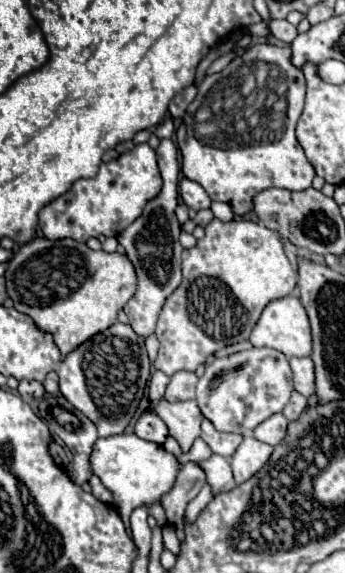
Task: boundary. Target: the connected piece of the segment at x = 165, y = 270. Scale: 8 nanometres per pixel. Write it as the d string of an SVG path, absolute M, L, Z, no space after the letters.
M162 139L160 147L156 149L156 155L158 155L158 167L162 175L162 189L154 199L146 203L142 215L130 227L126 227L126 231L118 235L118 243L126 249L126 255L134 263L134 269L138 275L138 289L134 297L126 303L124 313L130 317L130 327L134 329L134 333L144 339L154 333L164 301L182 281L180 255L184 247L178 241L180 223L174 215L174 209L178 205L178 171L180 171L178 151L170 139Z

